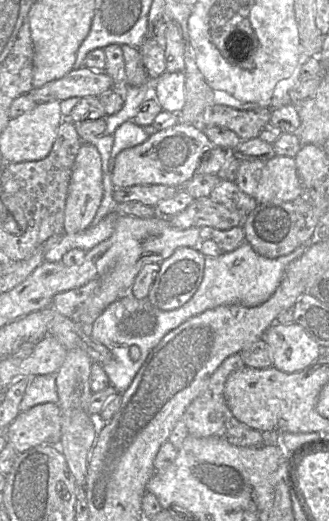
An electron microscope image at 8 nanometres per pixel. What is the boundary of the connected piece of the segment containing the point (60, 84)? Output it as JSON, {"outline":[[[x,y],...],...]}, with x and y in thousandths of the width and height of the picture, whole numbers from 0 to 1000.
{"outline":[[[255,127],[219,132],[185,152],[100,169],[85,180],[119,200],[191,194],[219,186],[301,186],[337,171],[343,171],[343,154],[316,134],[283,134]]]}

